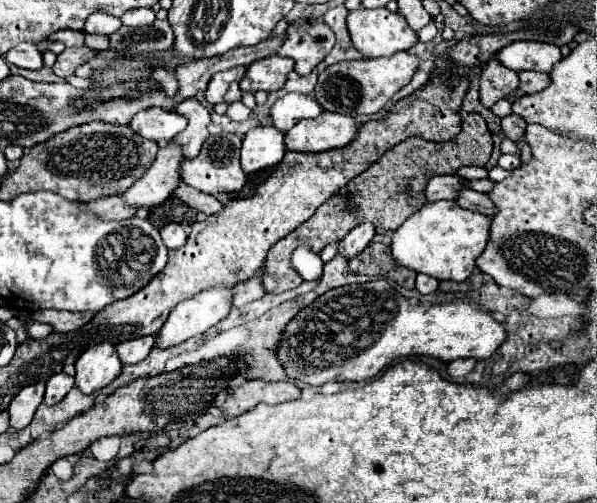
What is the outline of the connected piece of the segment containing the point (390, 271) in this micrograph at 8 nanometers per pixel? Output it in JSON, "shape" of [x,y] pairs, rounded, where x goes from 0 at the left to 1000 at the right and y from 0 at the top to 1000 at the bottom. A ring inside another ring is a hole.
{"shape":[[[618,485],[601,509],[591,509],[591,517],[581,521],[585,541],[611,545],[611,549],[638,549],[668,561],[675,573],[695,573],[695,549],[698,541],[668,529],[655,513],[655,497],[645,485]]]}

